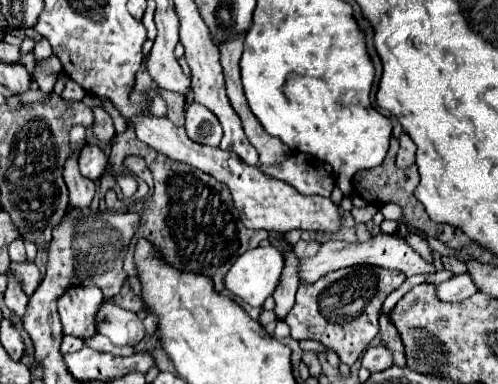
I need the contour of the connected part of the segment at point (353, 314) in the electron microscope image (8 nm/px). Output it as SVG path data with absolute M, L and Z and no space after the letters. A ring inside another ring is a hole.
M352 266L330 272L310 286L300 284L296 294L296 306L286 316L290 336L294 340L318 340L324 346L336 350L340 360L352 366L372 338L378 334L378 316L382 304L390 292L394 292L406 280L400 270L386 270L376 266Z

